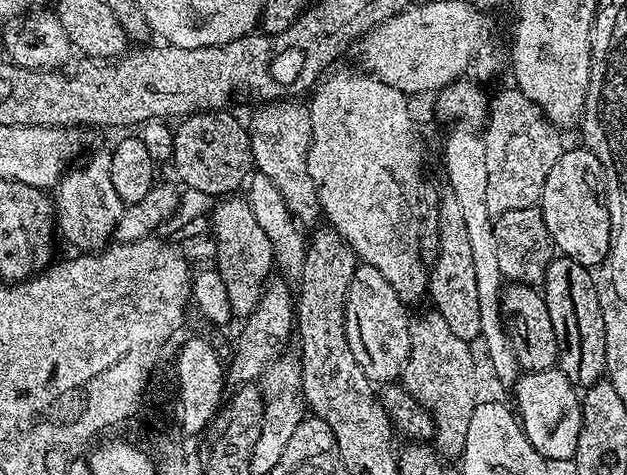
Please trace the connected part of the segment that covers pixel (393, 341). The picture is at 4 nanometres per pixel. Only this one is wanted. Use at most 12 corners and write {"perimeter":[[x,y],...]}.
{"perimeter":[[357,265],[344,327],[358,368],[392,384],[410,317],[390,280]]}

